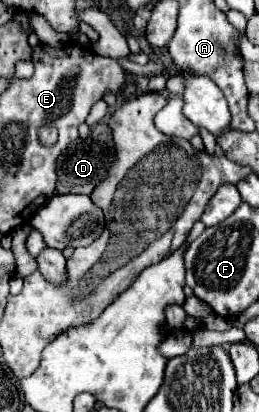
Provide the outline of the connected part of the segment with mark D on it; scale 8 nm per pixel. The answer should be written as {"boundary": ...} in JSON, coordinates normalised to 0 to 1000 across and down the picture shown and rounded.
{"boundary":[[[386,296],[355,311],[355,325],[340,335],[301,335],[286,350],[270,350],[239,379],[216,393],[216,471],[332,471],[347,476],[355,461],[417,427],[425,403],[448,388],[448,359],[425,325],[417,301]]]}

